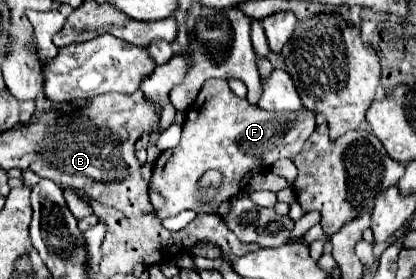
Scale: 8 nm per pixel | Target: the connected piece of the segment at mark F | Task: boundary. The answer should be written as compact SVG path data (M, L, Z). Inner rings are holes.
M206 80L196 102L186 110L182 142L172 150L162 152L154 164L152 186L166 196L166 206L156 216L164 220L184 210L194 210L196 214L216 214L222 202L234 198L246 188L250 176L262 172L262 168L270 170L270 166L280 158L294 160L314 128L316 120L308 110L292 114L266 112L248 104L248 100L238 98L228 88L226 80ZM206 170L220 170L224 174L224 184L220 192L212 196L212 204L208 204L208 208L200 206L196 188L198 178Z

